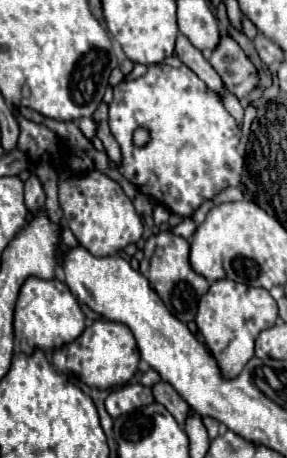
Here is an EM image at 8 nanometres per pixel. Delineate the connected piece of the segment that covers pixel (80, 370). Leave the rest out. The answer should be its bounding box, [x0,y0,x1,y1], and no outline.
[54,320,140,390]

